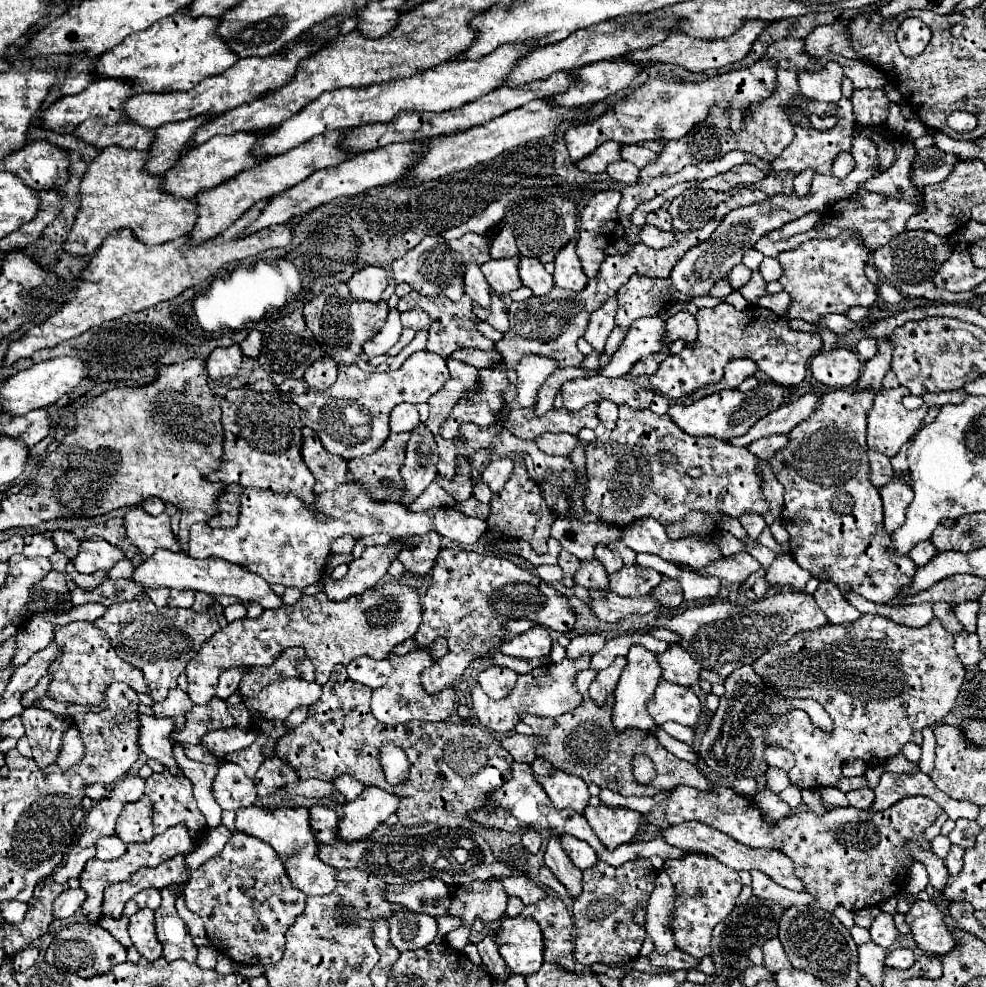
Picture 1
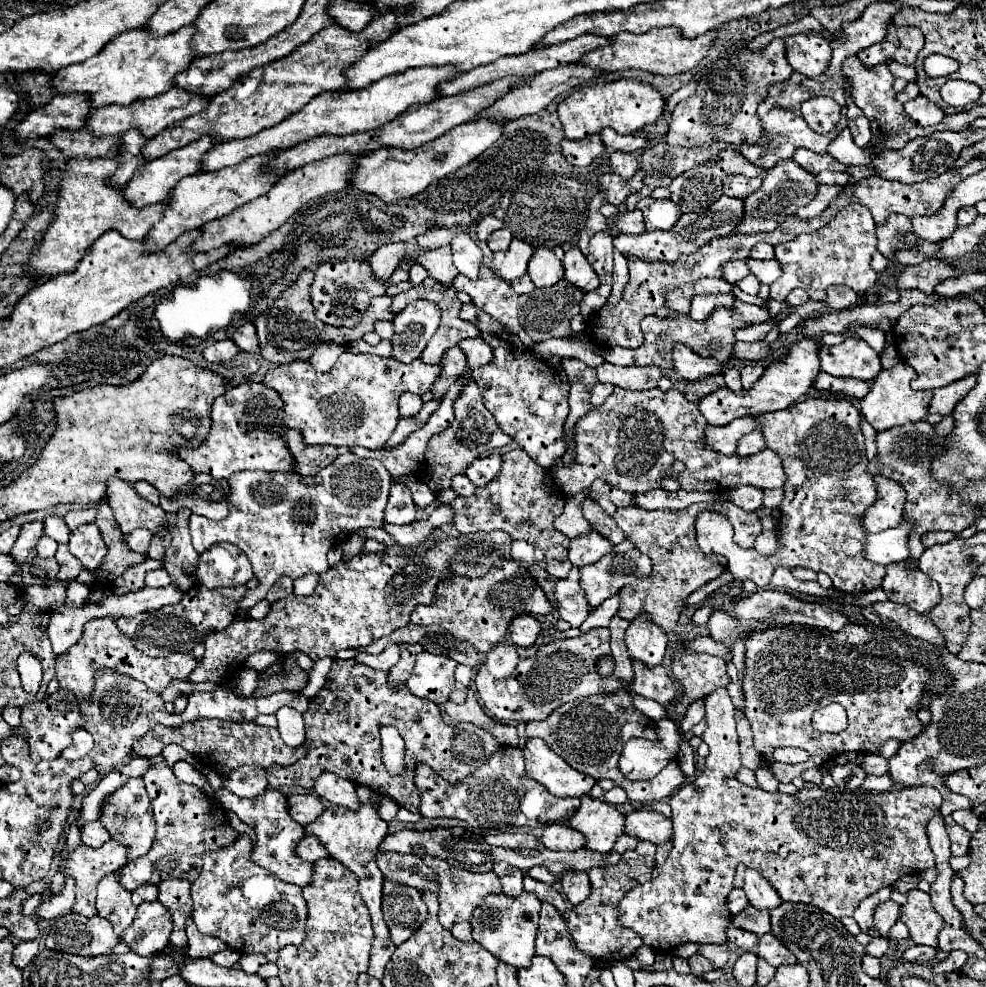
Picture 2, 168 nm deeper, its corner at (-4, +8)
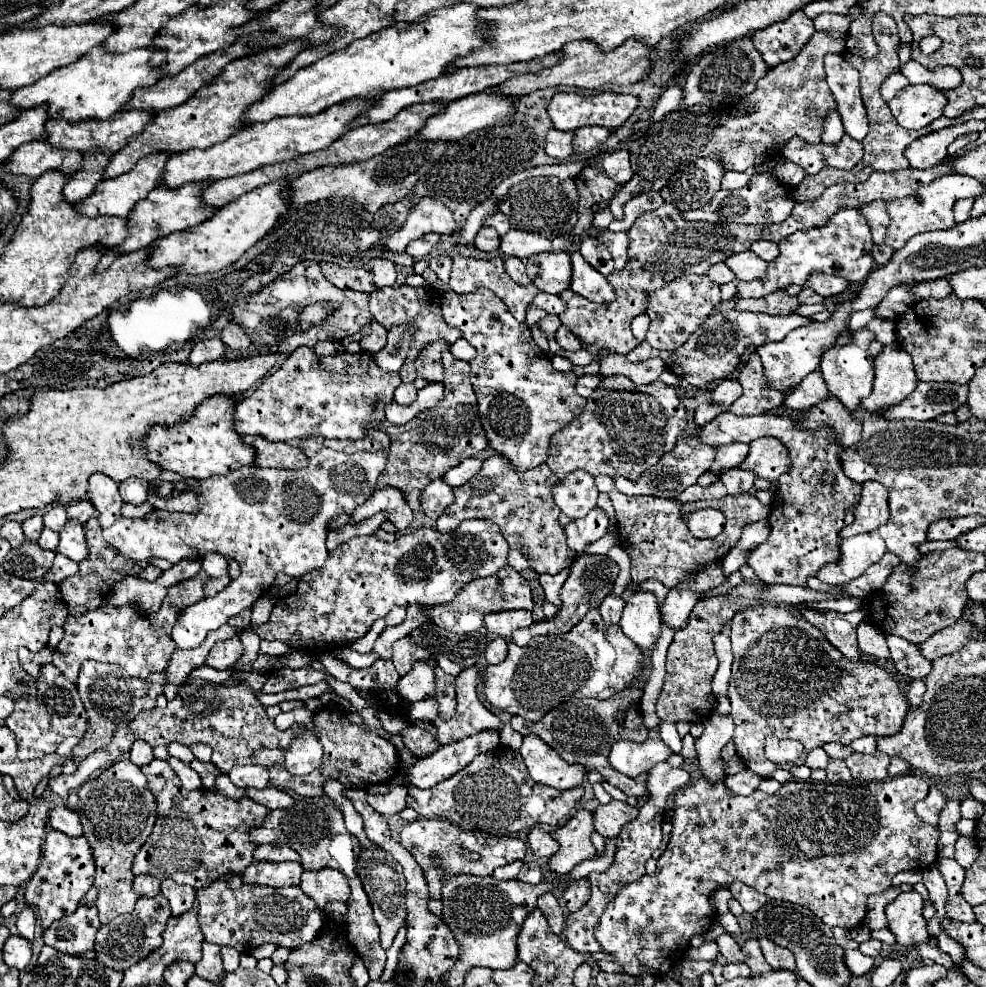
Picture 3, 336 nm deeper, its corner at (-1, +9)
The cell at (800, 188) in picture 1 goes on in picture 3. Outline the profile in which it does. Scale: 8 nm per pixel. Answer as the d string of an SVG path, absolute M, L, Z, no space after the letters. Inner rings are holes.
M848 134L842 136L840 144L808 144L802 138L792 138L782 148L782 154L806 170L806 174L818 174L822 168L832 166L840 170L852 170L862 160L862 144Z

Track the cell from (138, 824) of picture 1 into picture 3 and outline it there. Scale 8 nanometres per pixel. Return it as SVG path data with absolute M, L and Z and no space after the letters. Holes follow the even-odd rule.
M124 758L80 786L76 812L84 828L84 838L90 842L94 854L98 918L102 924L106 924L116 916L134 910L134 904L140 896L132 888L132 860L152 832L156 820L156 798L150 792L146 776L140 772L140 768Z

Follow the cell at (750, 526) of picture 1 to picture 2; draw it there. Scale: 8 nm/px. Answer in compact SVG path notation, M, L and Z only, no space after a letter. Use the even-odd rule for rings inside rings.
M737 487L725 493L743 511L761 511L763 509L763 491L757 487Z

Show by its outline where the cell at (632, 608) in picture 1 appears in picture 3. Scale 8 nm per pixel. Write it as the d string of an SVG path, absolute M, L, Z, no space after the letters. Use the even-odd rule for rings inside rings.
M562 570L562 572L558 572L558 574L538 574L538 582L542 584L542 588L544 588L544 596L546 596L546 600L548 602L552 602L556 608L560 608L560 598L558 598L558 590L562 588L562 584L566 582L566 578L568 578L568 572L570 570Z

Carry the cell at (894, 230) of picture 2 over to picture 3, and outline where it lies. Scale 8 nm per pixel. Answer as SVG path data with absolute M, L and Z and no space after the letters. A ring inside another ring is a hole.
M868 202L866 206L858 208L862 212L862 216L866 218L870 232L872 232L872 240L874 244L882 244L884 236L886 236L886 228L888 228L888 214L886 214L886 204L884 202Z

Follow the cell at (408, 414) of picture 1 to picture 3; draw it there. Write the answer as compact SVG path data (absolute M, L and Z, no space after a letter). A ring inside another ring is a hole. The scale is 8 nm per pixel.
M402 384L394 392L394 400L398 404L410 404L410 402L414 402L414 398L416 398L416 386L414 384Z

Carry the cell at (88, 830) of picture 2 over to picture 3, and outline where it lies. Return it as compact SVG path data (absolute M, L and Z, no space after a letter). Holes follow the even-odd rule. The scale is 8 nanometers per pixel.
M56 804L52 810L50 810L50 826L54 830L60 830L64 832L66 836L72 836L72 838L78 838L82 836L82 826L80 826L80 818L74 810L70 808L64 808L60 804Z

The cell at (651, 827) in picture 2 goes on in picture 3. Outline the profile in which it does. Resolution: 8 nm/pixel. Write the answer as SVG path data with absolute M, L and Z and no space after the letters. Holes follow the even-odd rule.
M616 800L608 802L606 806L598 806L594 810L594 828L596 828L596 832L602 834L602 836L608 836L608 838L618 836L622 826L632 820L634 810L636 808L628 806L626 802L616 802Z

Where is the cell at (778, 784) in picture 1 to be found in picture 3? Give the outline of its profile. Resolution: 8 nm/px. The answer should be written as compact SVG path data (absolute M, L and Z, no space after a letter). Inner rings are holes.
M740 770L738 774L734 776L728 776L726 778L726 788L732 792L732 794L738 794L738 796L748 796L756 790L756 786L762 782L760 776L752 774L750 770Z

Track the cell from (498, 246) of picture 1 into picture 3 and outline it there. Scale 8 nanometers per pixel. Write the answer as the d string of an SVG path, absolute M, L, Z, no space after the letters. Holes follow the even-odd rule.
M482 226L474 238L474 246L482 252L494 252L500 246L500 238L496 234L494 228L486 228Z

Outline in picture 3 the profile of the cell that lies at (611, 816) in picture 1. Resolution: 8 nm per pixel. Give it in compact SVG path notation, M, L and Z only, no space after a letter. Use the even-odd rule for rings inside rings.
M578 810L568 824L554 830L550 836L560 844L560 850L548 858L548 870L556 874L568 874L582 860L594 858L596 848L590 842L590 834L594 832L592 812Z

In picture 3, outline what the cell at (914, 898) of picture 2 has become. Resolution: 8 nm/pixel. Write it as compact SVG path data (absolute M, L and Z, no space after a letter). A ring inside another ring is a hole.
M902 892L886 906L888 930L896 936L900 946L916 946L928 942L926 920L922 916L924 900L918 892Z

